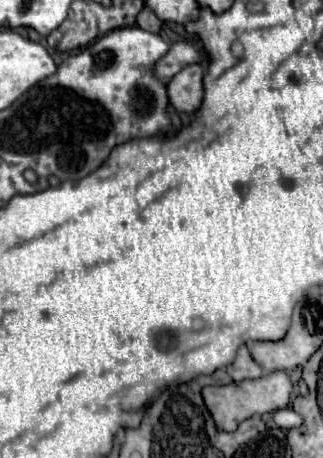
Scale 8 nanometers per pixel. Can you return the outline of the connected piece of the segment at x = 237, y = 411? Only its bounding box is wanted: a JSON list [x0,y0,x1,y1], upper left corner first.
[203,370,293,432]

